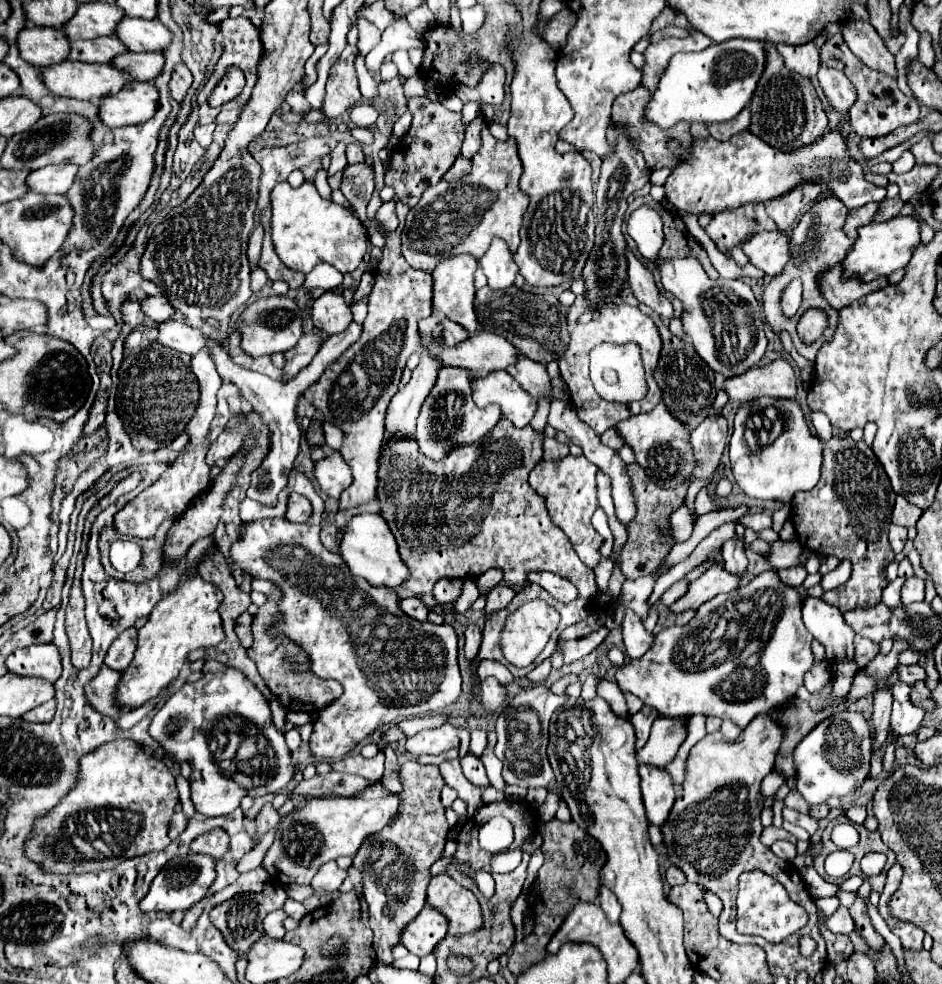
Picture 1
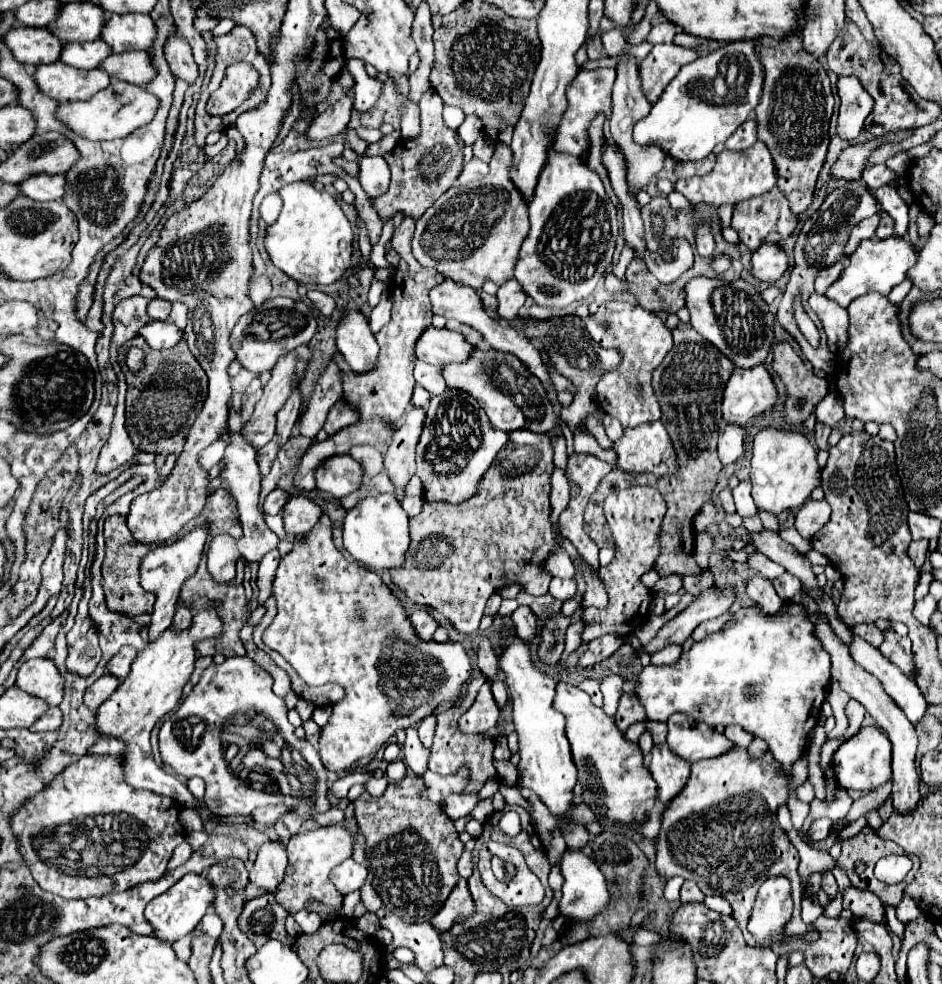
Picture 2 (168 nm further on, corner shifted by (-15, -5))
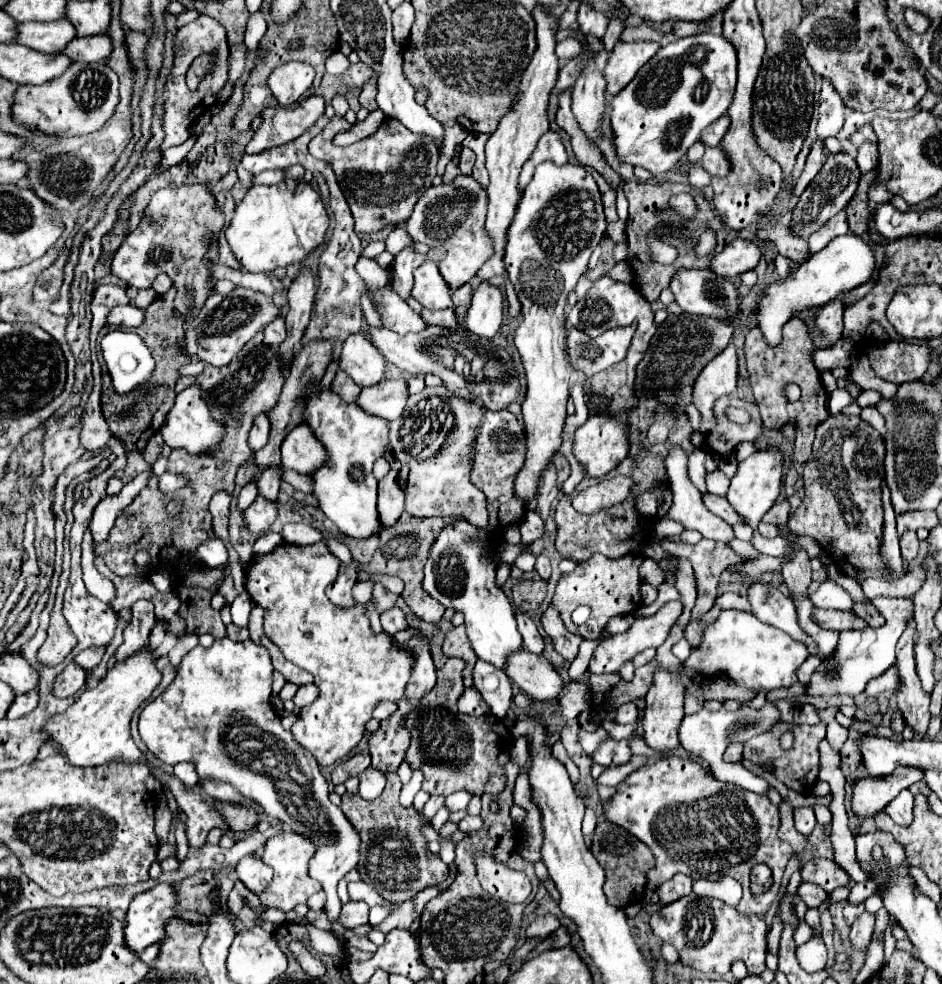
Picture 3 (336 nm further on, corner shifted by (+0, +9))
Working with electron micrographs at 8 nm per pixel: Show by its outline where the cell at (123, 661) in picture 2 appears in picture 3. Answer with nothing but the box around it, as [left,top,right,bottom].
[74,646,104,670]

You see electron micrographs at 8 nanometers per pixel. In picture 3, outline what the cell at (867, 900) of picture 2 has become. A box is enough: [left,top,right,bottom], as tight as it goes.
[800,858,852,892]

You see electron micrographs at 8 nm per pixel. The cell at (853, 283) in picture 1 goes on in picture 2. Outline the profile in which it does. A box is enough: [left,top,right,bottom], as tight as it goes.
[815,262,843,294]

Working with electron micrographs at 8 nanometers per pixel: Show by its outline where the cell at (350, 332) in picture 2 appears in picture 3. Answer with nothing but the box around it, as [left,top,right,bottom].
[340,332,384,386]

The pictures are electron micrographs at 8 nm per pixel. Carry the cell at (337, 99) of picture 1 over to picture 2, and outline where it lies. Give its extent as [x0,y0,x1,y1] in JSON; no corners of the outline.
[305,96,353,140]

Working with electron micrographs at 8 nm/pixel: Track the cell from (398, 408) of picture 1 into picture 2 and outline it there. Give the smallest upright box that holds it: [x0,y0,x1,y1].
[383,408,425,502]

